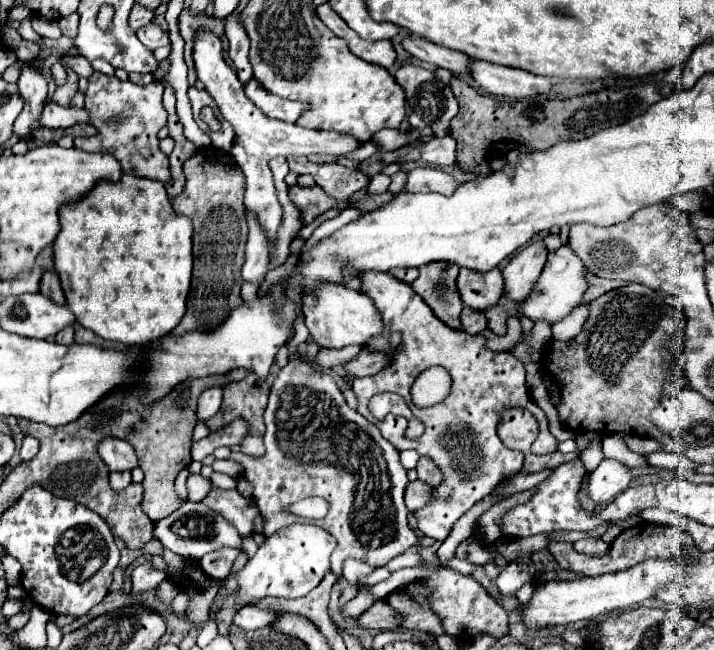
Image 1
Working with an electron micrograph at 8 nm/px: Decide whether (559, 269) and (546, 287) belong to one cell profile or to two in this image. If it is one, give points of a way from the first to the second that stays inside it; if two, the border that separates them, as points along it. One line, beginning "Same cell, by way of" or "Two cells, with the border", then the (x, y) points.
Same cell, by way of (551, 276)

